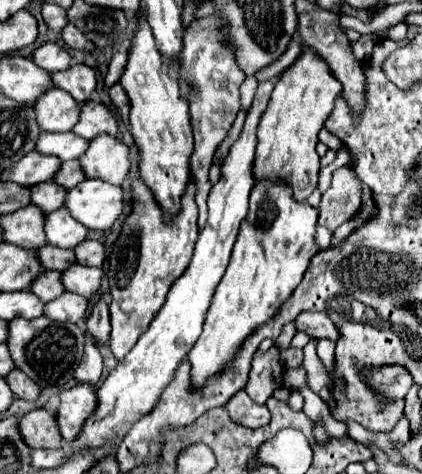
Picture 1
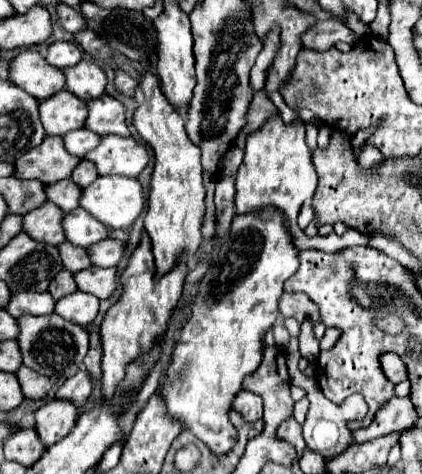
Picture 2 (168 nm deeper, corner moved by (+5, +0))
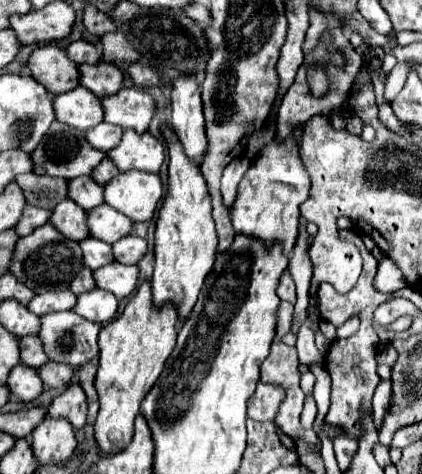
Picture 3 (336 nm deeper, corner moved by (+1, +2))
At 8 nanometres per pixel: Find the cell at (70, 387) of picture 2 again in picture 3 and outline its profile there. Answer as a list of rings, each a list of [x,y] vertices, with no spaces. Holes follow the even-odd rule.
[[[73,383],[65,393],[55,397],[49,405],[49,415],[67,417],[75,429],[81,429],[87,421],[87,397],[81,385]]]

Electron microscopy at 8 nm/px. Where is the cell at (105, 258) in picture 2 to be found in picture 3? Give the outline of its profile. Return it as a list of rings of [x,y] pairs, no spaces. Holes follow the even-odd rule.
[[[127,235],[113,245],[113,257],[117,263],[135,265],[147,251],[147,241],[135,235]]]

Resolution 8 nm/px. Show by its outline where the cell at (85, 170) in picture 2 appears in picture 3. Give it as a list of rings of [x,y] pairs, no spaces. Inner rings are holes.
[[[105,157],[105,159],[93,169],[91,177],[93,177],[93,181],[99,183],[99,185],[105,185],[107,181],[111,181],[111,177],[115,177],[115,175],[113,175],[113,165],[111,165],[111,161],[107,161],[107,157]]]

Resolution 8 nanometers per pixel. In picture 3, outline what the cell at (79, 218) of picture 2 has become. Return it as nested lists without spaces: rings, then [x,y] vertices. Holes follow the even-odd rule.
[[[103,203],[87,211],[87,227],[89,227],[91,237],[105,241],[105,243],[115,243],[121,237],[131,233],[133,221],[129,221],[127,217],[123,217],[123,213]]]

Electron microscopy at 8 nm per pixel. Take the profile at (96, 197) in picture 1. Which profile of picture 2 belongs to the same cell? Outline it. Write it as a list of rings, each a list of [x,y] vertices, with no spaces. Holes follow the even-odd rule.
[[[99,177],[83,189],[81,207],[107,227],[129,229],[145,207],[145,193],[133,177]]]

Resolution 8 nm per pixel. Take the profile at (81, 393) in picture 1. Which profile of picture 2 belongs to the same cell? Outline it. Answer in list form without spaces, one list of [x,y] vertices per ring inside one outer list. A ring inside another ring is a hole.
[[[61,399],[47,401],[35,411],[35,429],[45,447],[55,445],[75,427],[77,413],[79,409],[73,403]]]

